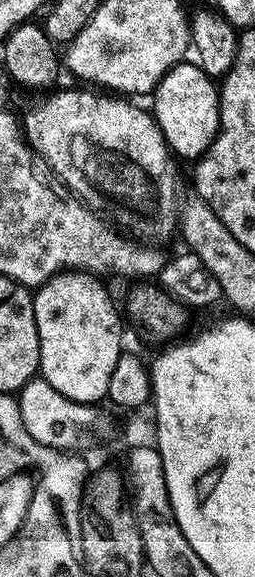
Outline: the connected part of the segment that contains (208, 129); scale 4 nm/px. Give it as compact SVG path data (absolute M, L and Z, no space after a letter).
M195 61L179 62L162 76L150 101L150 113L173 155L177 159L201 158L220 131L220 92L214 79Z

